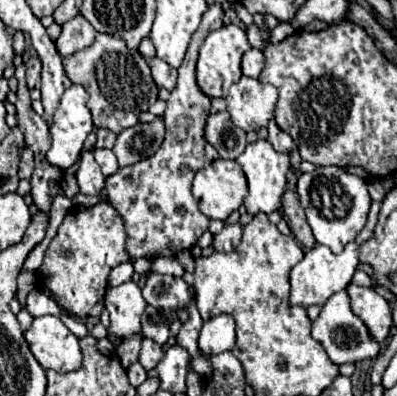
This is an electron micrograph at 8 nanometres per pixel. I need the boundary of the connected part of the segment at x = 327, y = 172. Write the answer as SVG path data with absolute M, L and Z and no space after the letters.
M319 166L313 174L299 176L297 190L315 240L329 246L333 254L339 254L343 246L355 240L355 236L363 230L371 206L371 196L367 182L357 174L351 174L341 166Z

